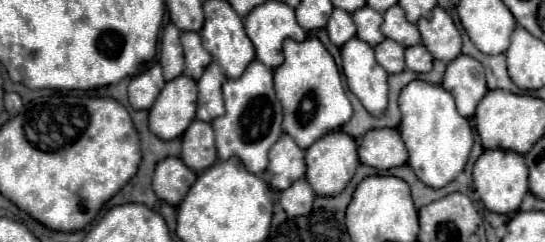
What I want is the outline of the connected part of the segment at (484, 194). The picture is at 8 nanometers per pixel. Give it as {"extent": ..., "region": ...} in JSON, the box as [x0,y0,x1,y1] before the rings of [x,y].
{"extent":[473,149,529,213],"region":[[[493,149],[493,151],[485,151],[475,167],[473,167],[473,185],[475,191],[479,193],[483,205],[493,211],[493,213],[515,213],[519,211],[519,205],[525,197],[525,193],[529,191],[527,185],[527,165],[525,165],[525,157],[519,153],[511,153],[511,151],[503,151],[503,149]]]}

